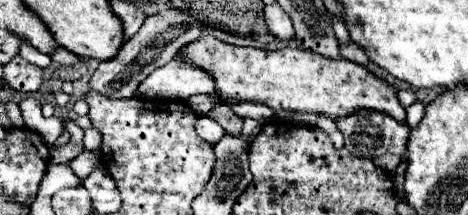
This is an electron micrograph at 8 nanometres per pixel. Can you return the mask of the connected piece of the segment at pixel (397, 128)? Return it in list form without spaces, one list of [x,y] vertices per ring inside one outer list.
[[[356,111],[346,119],[336,121],[344,135],[344,147],[362,159],[376,159],[386,153],[398,157],[406,151],[410,129],[396,119],[376,111]]]

